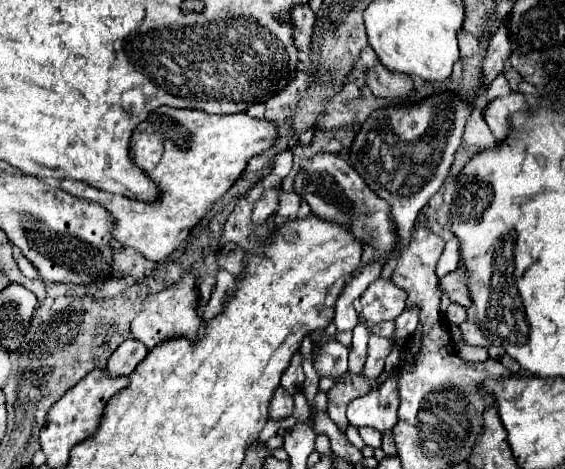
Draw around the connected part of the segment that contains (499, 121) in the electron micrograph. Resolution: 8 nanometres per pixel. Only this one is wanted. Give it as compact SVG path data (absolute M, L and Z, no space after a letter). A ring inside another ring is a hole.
M510 92L506 96L498 96L494 100L490 100L484 108L484 120L490 126L492 134L496 136L496 140L502 140L508 132L508 116L512 112L518 110L526 110L528 104L524 100L522 94L518 92Z

